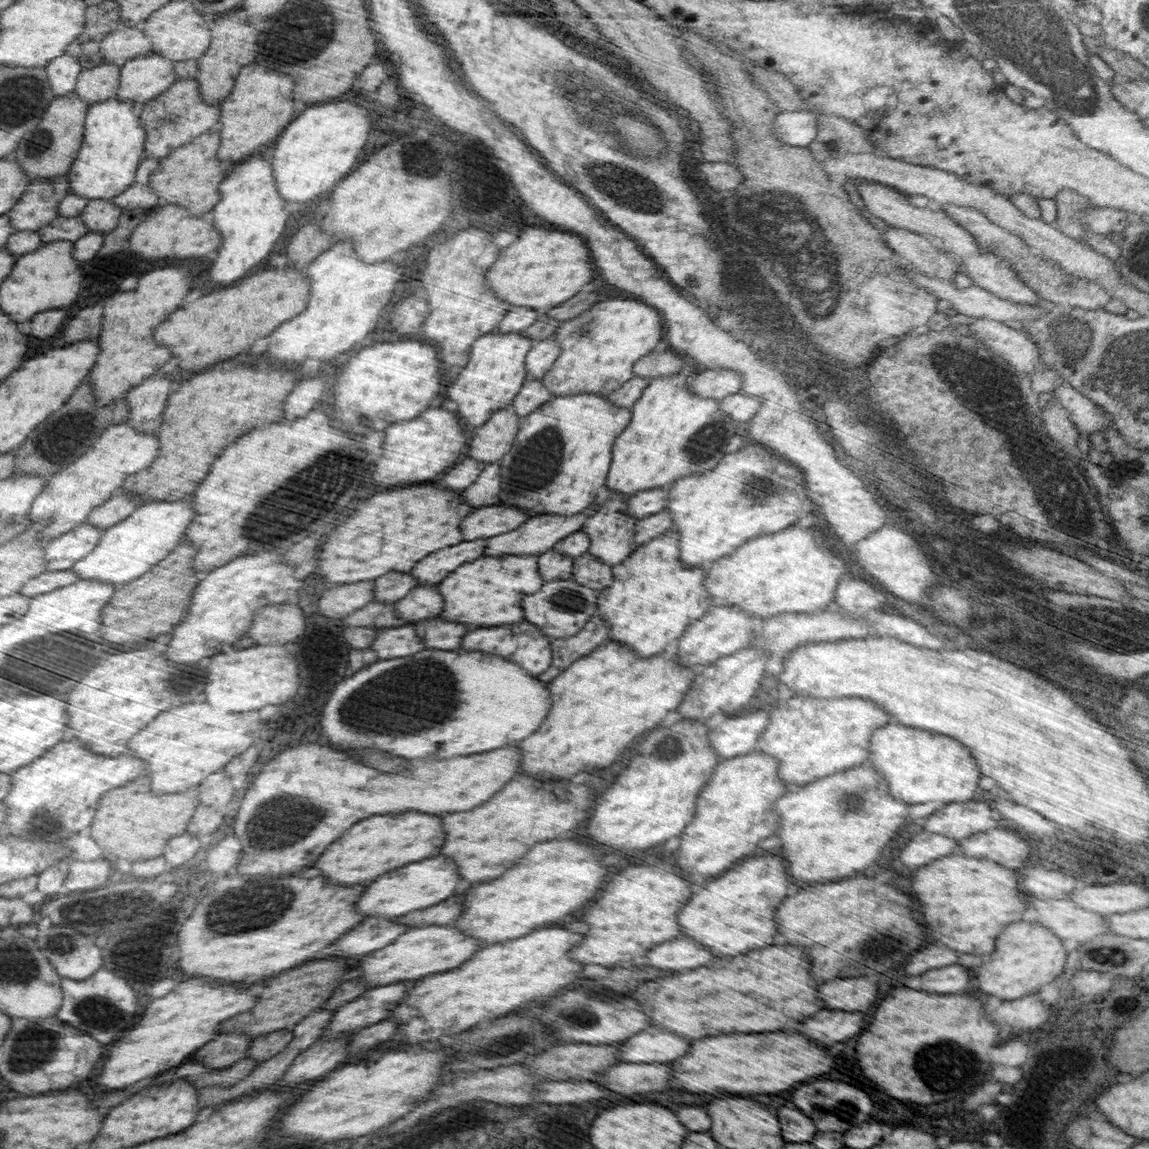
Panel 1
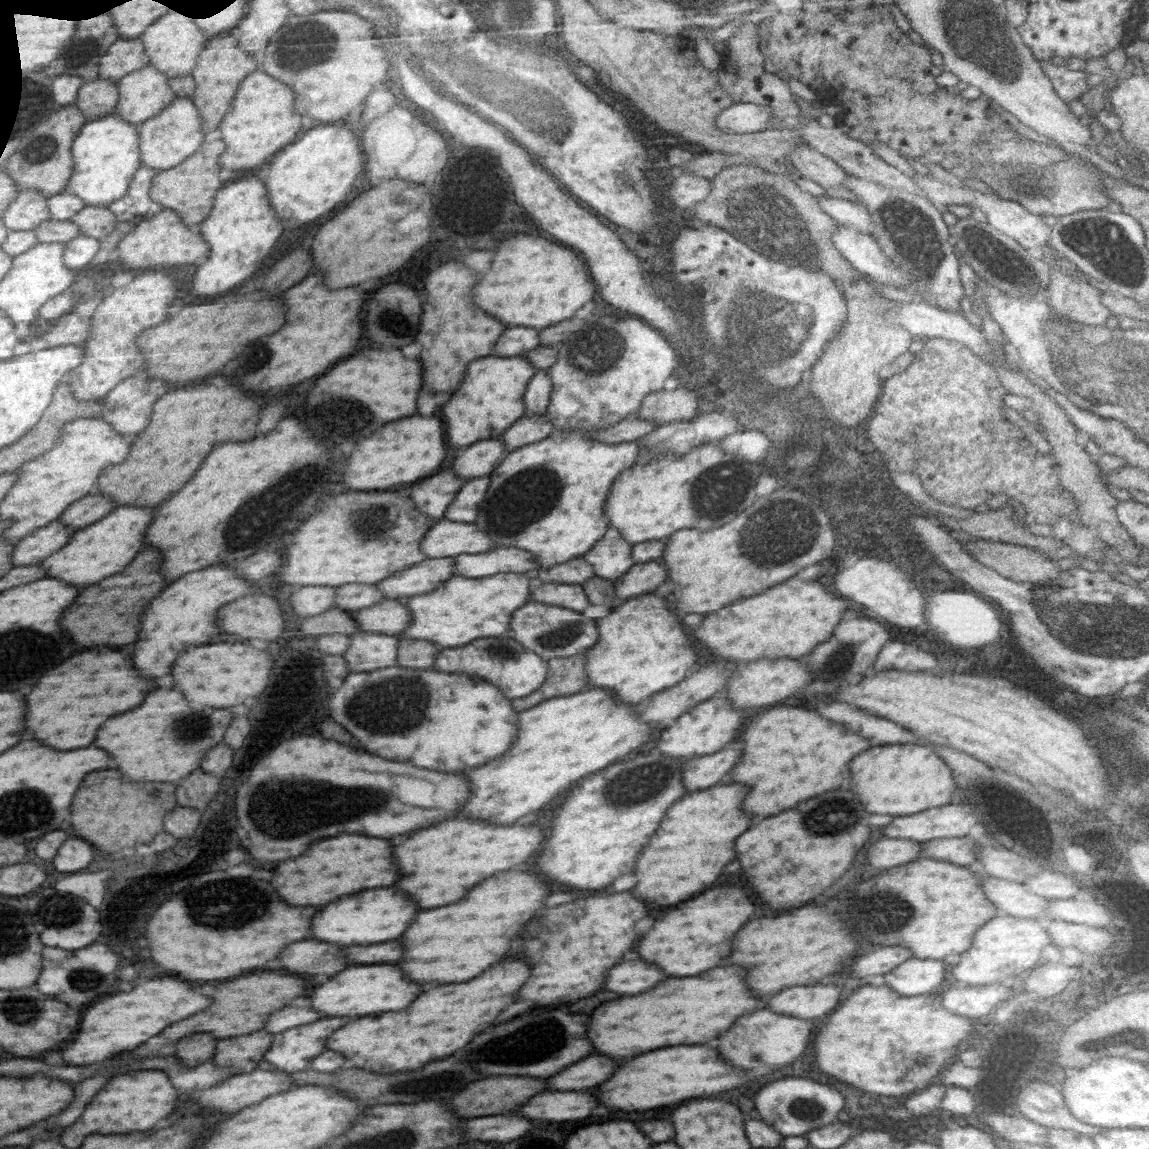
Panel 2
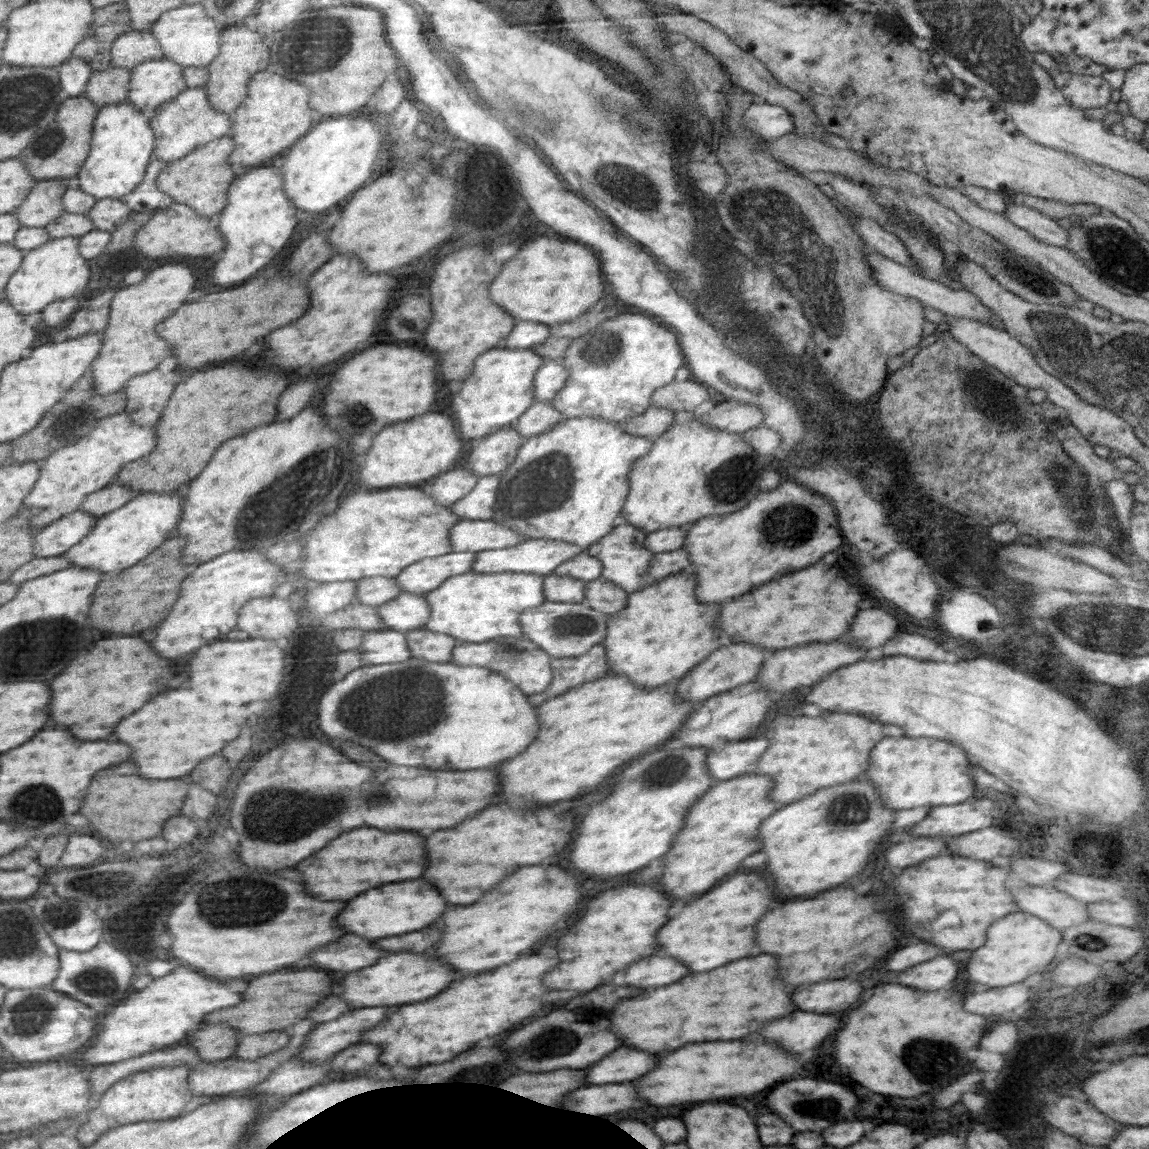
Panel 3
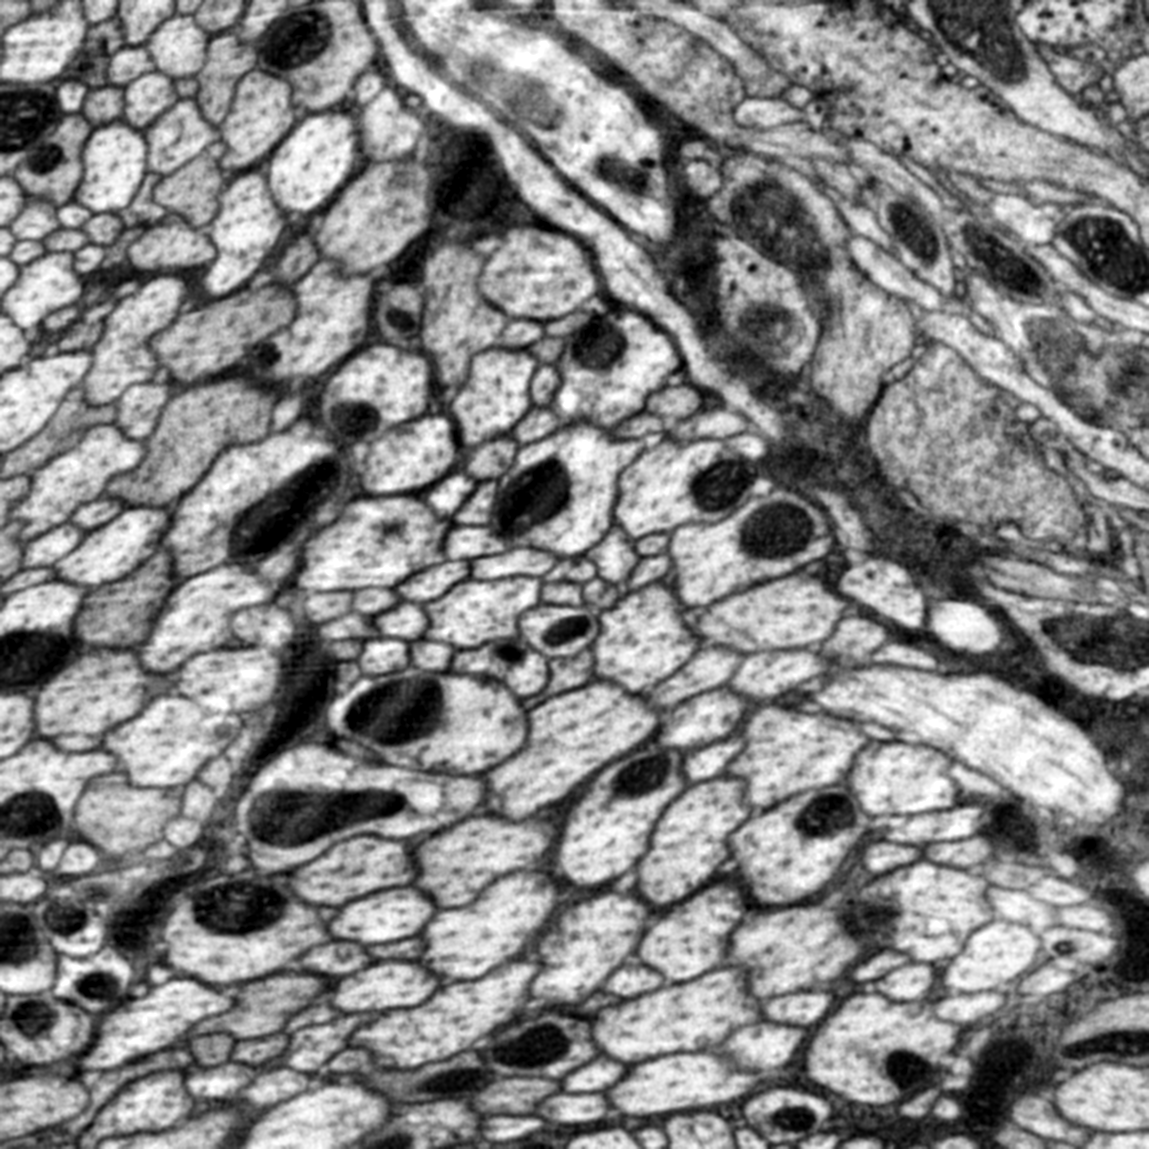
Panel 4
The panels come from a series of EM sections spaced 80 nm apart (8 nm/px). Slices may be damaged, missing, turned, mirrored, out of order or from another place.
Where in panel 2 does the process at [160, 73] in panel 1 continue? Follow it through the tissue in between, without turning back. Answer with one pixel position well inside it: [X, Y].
[147, 93]

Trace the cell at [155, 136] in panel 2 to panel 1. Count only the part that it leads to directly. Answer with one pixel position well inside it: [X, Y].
[176, 119]

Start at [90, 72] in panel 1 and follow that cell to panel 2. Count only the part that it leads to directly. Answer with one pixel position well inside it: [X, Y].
[98, 99]

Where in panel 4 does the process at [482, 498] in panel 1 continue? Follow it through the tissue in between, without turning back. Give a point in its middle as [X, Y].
[479, 511]

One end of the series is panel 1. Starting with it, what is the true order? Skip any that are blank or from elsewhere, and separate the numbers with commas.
1, 3, 4, 2

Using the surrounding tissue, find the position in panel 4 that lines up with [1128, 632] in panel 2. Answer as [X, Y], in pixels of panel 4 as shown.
[1129, 643]

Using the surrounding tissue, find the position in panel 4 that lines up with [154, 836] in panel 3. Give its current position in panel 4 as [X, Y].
[155, 842]

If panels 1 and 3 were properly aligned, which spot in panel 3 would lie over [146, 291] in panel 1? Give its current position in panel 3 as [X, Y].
[160, 283]

